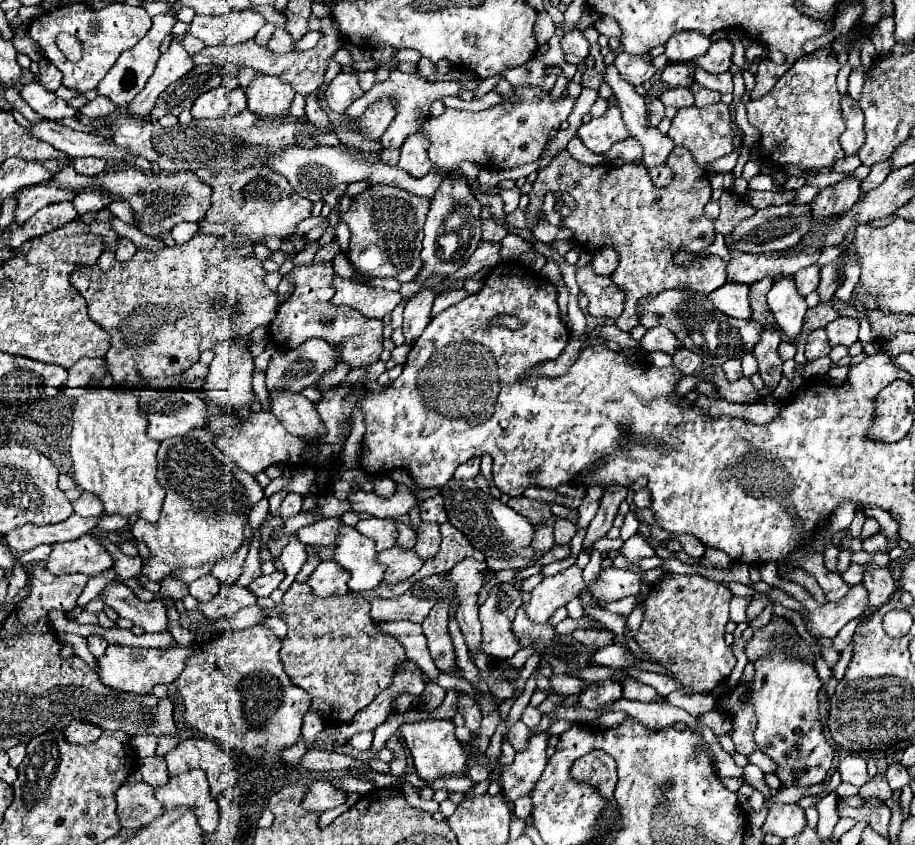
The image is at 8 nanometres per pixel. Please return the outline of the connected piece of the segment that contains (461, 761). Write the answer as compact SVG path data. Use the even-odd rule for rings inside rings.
M424 718L424 720L416 720L416 722L404 722L398 732L408 746L410 754L414 758L416 774L422 780L434 782L436 778L442 778L442 776L460 776L466 772L468 754L466 754L464 746L454 736L454 722L452 720L448 720L448 718Z

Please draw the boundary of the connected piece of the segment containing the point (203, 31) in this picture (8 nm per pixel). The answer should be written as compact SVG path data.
M232 10L224 16L194 16L190 34L200 38L206 46L242 44L252 40L264 24L264 16L254 10Z

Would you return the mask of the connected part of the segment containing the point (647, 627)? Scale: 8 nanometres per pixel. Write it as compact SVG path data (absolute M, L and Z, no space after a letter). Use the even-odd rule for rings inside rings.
M672 574L670 578L664 578L652 586L652 590L644 602L644 606L646 606L644 620L642 620L642 626L640 626L638 634L634 636L634 640L652 662L660 664L674 680L678 680L682 684L686 694L694 694L694 692L710 694L724 678L730 676L730 672L736 666L736 658L734 658L730 646L724 642L726 624L730 620L730 616L728 616L730 600L732 600L732 592L726 584L708 580L698 574L688 574L688 576Z

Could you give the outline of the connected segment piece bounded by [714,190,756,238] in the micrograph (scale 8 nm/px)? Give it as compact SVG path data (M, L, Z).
M724 190L720 196L720 216L714 220L714 234L722 234L724 238L728 238L736 224L752 218L756 214L756 208L752 208L748 202L748 198L734 192L734 190Z

